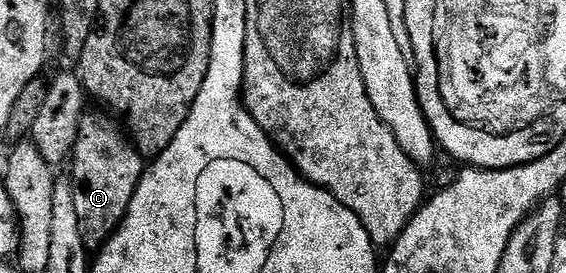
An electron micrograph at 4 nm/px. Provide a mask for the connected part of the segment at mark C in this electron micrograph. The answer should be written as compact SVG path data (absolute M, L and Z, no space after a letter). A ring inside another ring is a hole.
M86 112L71 158L75 213L79 215L79 231L89 251L100 249L121 225L141 181L141 174L147 168L122 126L112 116L101 113Z

